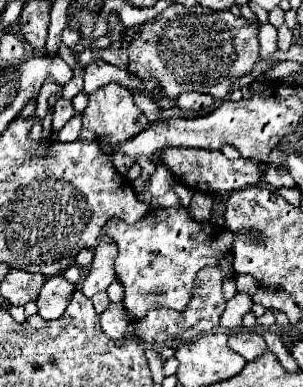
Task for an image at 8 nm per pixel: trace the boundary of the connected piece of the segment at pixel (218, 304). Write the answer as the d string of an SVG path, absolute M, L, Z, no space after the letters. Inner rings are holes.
M217 267L201 269L199 279L195 283L195 295L191 297L189 305L183 311L171 311L171 309L163 309L163 307L151 309L141 321L135 323L133 333L147 343L161 343L163 347L173 345L173 343L187 343L203 333L211 333L213 329L219 327L219 319L221 319L222 312L225 311L221 283L223 283L223 275Z

